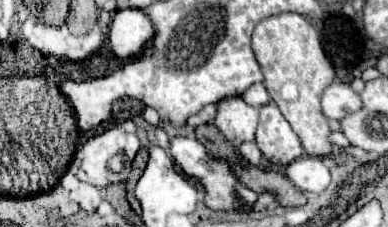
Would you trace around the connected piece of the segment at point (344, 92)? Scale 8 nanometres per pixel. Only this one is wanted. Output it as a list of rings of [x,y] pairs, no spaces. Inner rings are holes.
[[[333,82],[325,88],[321,98],[321,110],[327,118],[341,120],[343,116],[361,108],[359,94],[345,82]]]

